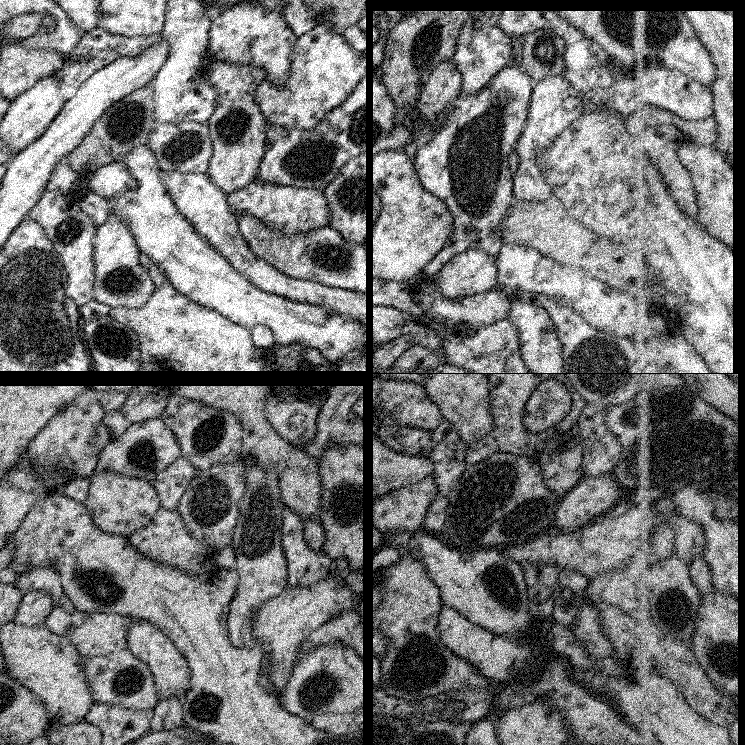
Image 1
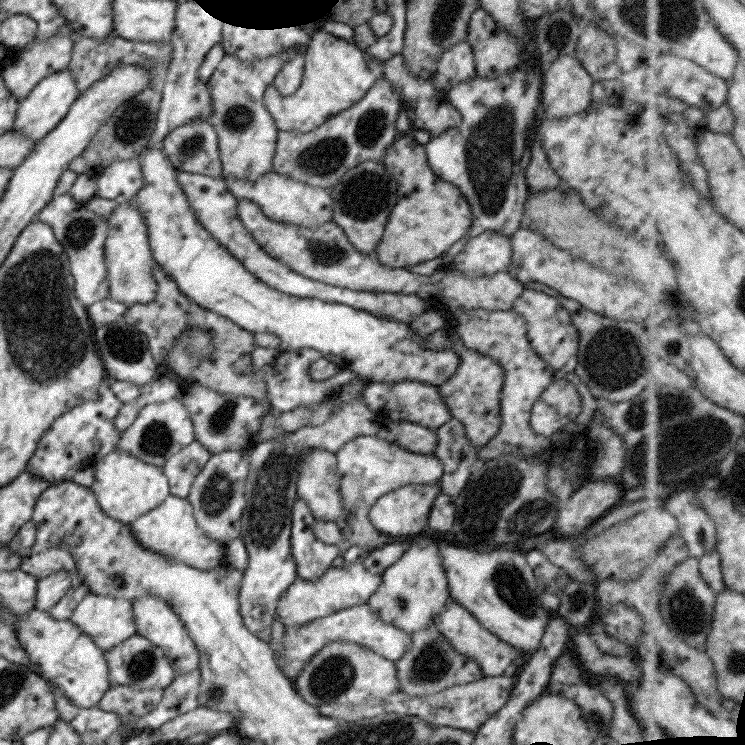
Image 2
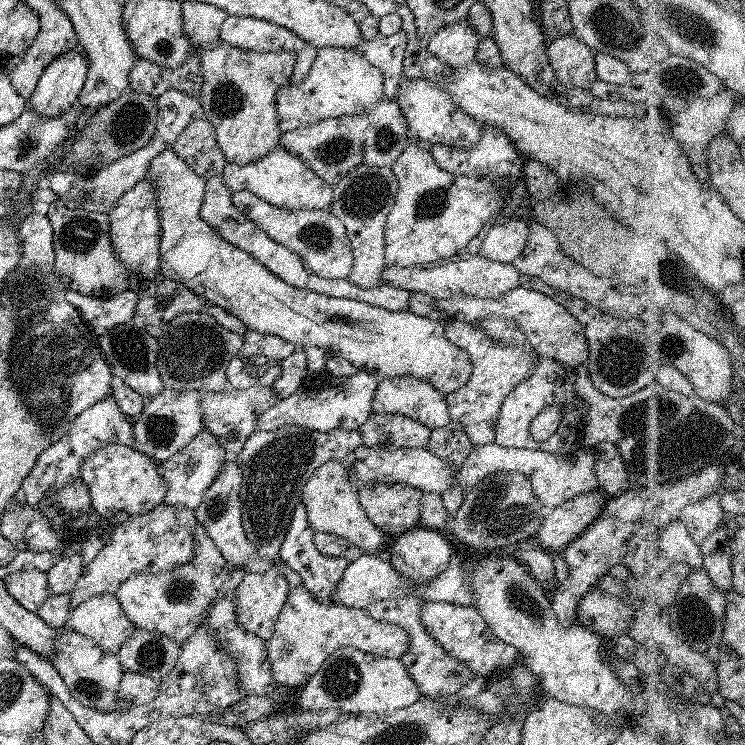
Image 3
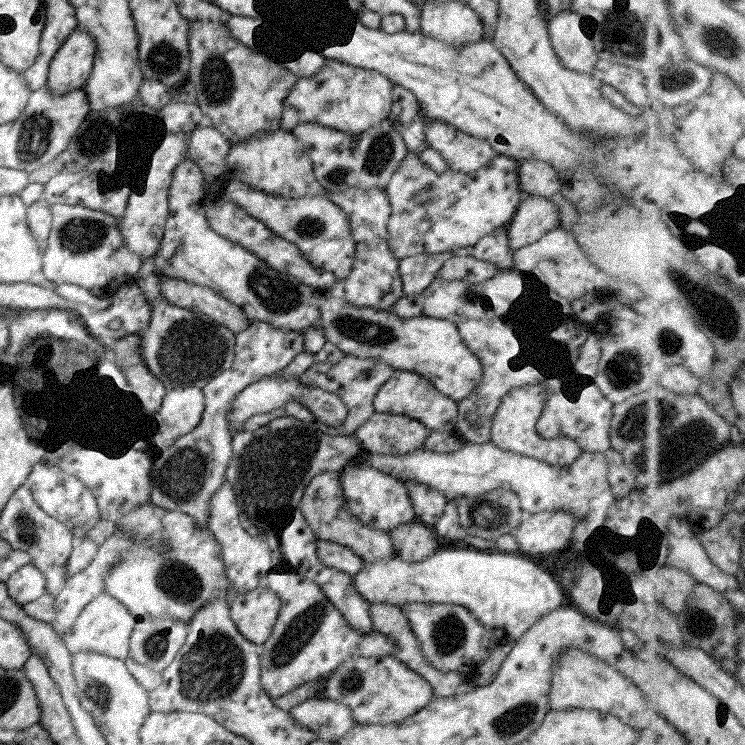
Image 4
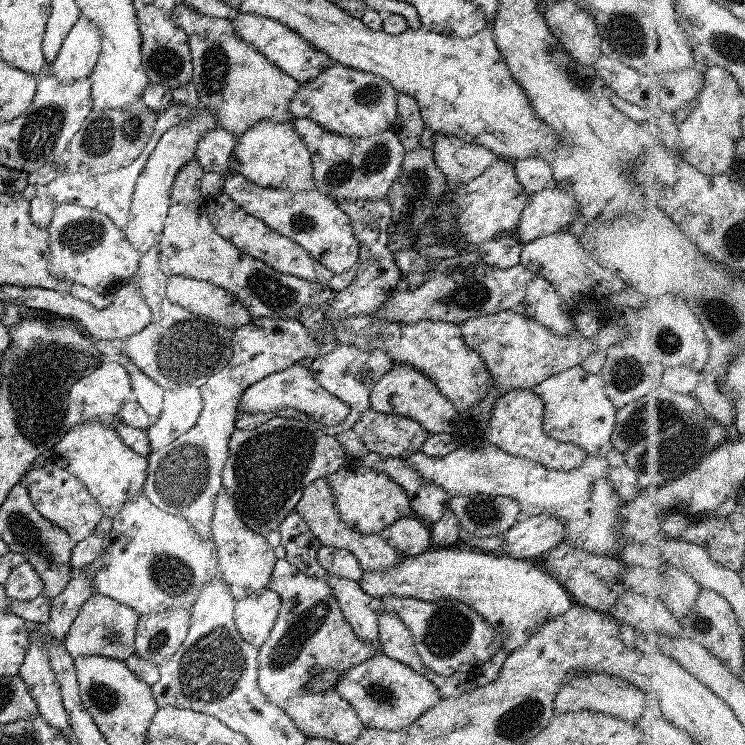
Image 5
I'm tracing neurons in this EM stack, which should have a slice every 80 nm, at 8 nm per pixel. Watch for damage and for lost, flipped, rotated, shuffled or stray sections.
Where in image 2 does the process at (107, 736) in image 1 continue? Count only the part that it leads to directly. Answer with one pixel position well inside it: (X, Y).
(122, 701)

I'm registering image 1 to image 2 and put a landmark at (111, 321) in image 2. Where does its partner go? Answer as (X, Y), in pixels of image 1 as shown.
(104, 319)

